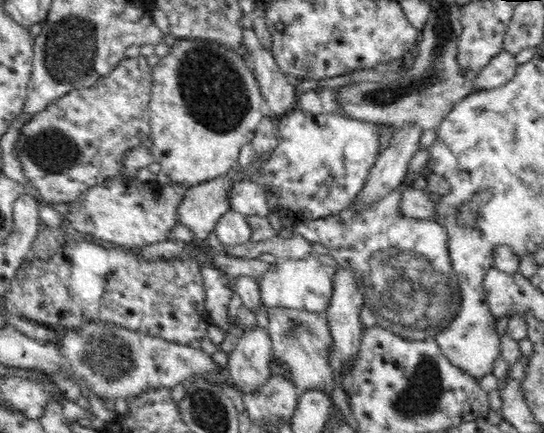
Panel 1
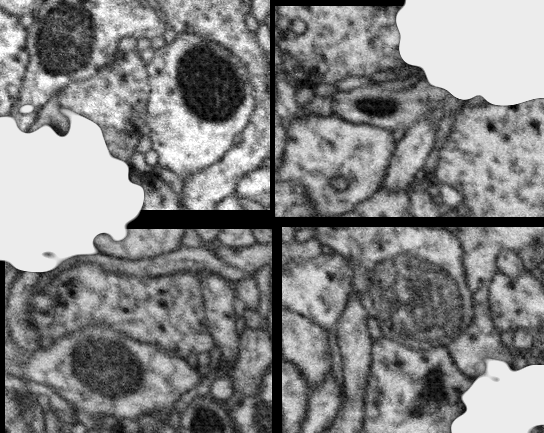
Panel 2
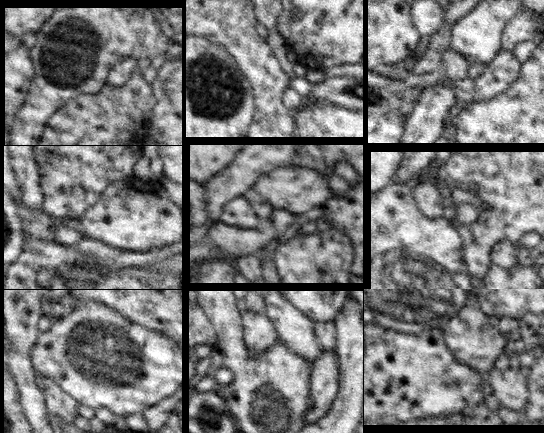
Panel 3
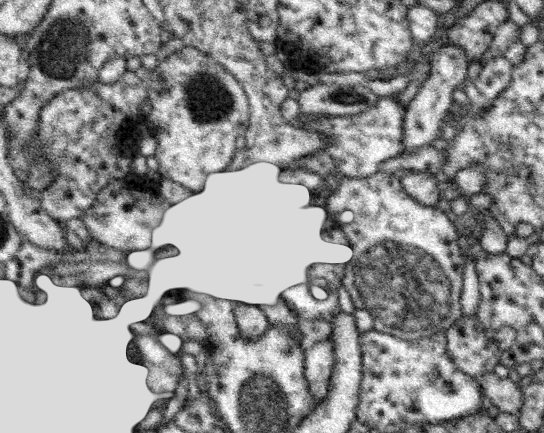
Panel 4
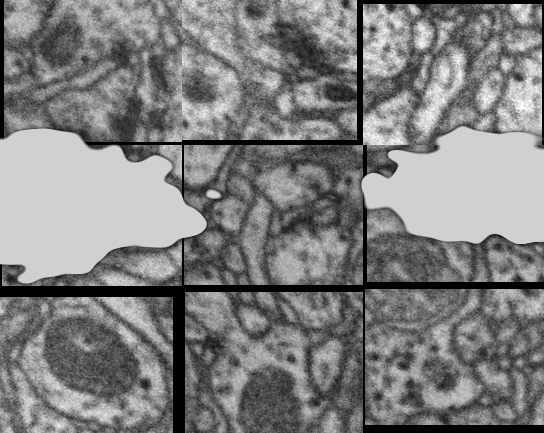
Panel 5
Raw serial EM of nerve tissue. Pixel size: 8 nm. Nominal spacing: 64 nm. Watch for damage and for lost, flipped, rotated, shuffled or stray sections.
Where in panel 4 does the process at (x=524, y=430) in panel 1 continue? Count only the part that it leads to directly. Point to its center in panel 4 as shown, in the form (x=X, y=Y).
(x=503, y=393)

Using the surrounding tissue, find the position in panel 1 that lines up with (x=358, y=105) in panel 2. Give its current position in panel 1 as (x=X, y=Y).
(x=353, y=99)

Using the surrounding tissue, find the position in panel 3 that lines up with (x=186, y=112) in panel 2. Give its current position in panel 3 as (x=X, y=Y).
(x=192, y=112)

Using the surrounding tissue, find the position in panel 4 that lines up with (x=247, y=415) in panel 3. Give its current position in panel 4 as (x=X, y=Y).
(x=240, y=413)

